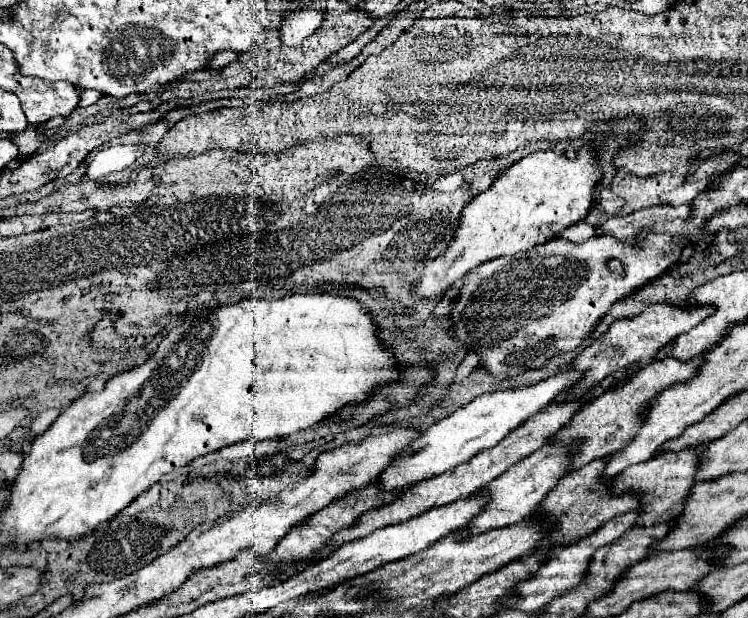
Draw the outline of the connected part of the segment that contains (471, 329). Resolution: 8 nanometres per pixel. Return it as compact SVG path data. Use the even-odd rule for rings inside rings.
M599 234L591 236L585 242L551 238L535 246L531 252L489 260L467 274L459 298L453 300L453 334L469 350L479 352L483 368L493 376L511 378L531 368L543 368L551 358L581 346L617 300L629 296L637 288L667 272L667 268L681 258L687 244L689 242L683 238L669 234L647 234L645 240L631 242L619 242L617 238L611 238L611 234ZM611 258L623 262L623 274L609 270L607 262Z

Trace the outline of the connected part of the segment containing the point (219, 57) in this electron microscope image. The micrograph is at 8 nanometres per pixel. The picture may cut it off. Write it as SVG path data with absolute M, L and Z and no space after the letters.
M221 50L221 52L217 52L217 54L213 56L213 60L211 60L211 68L221 70L221 68L229 66L231 62L235 62L235 60L237 60L237 54L235 54L233 50Z

